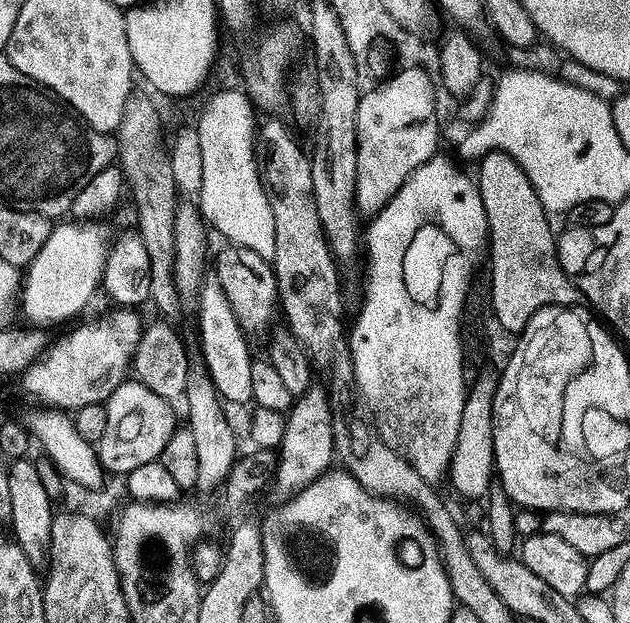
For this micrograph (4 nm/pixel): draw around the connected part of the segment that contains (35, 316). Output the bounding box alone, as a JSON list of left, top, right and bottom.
[20,219,114,328]

